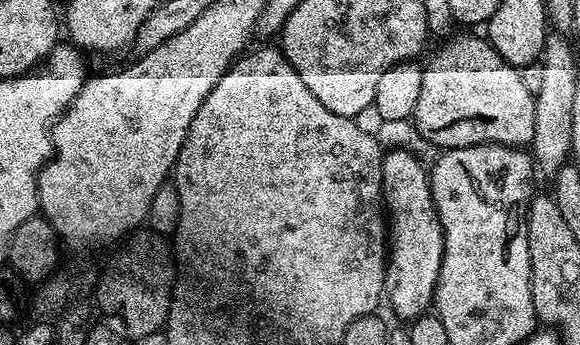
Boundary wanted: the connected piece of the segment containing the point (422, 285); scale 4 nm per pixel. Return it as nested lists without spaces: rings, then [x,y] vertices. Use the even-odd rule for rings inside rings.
[[[393,149],[384,154],[381,159],[381,191],[383,205],[387,210],[387,268],[385,271],[385,293],[387,301],[393,304],[393,309],[405,320],[412,322],[430,312],[437,296],[437,280],[443,263],[445,236],[437,208],[433,202],[433,192],[429,186],[430,170],[421,166],[421,161],[413,153],[405,149]]]

